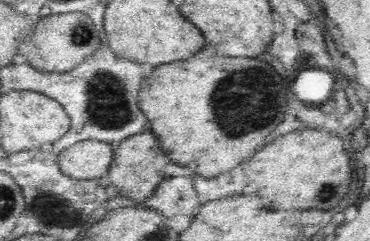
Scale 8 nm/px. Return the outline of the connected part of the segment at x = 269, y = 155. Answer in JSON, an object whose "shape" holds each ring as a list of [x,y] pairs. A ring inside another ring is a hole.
{"shape":[[[297,130],[293,134],[285,134],[279,140],[267,144],[261,152],[257,152],[249,160],[249,184],[245,194],[261,194],[263,188],[277,190],[277,196],[269,200],[271,208],[319,208],[331,210],[339,204],[339,198],[345,198],[351,184],[351,160],[343,148],[341,138],[333,138],[319,130]],[[267,182],[271,186],[267,186]]]}

